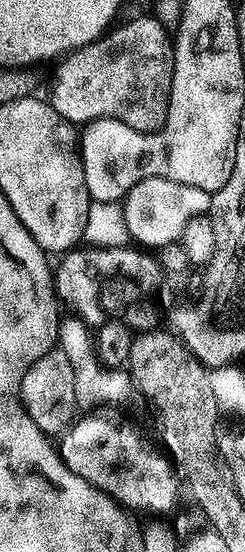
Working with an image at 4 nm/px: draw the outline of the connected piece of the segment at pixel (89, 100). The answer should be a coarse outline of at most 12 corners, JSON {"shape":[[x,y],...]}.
{"shape":[[122,21],[57,63],[67,121],[164,126],[173,38]]}

